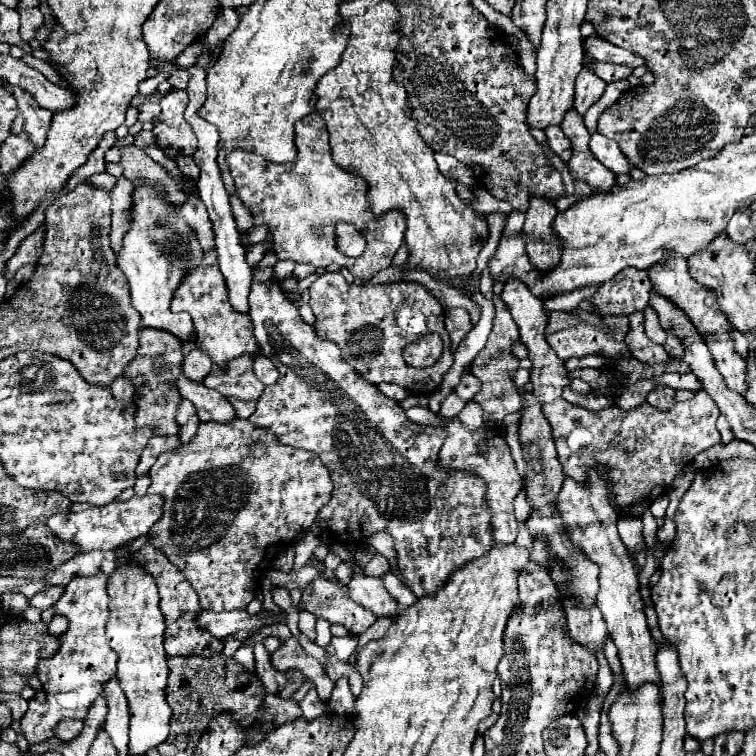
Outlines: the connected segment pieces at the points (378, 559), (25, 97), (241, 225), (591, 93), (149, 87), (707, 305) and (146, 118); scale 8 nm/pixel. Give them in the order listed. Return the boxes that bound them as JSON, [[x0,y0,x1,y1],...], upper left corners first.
[[365,554,389,576],[11,86,51,148],[229,192,253,252],[575,68,605,116],[141,74,167,94],[647,256,747,394],[139,102,161,122]]

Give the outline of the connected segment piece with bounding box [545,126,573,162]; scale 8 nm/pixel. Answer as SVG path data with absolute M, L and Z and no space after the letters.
M551 126L545 130L547 134L547 142L549 142L549 148L561 158L561 160L569 160L573 156L573 150L571 150L571 144L569 144L569 138L563 136L561 128L559 126Z

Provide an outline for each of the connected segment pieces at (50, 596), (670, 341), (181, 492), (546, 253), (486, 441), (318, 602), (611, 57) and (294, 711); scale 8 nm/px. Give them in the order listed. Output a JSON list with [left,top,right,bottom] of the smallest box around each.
[[31,588,65,610],[665,332,685,360],[149,418,333,612],[521,198,561,272],[407,406,523,544],[299,574,377,636],[583,36,645,68],[265,694,301,726]]

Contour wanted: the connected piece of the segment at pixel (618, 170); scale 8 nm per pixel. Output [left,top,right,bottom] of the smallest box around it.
[589,132,631,174]

